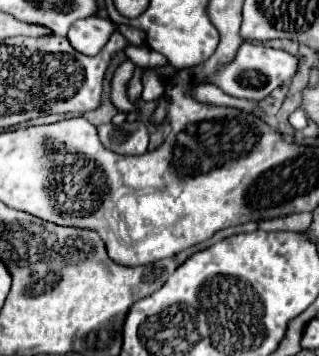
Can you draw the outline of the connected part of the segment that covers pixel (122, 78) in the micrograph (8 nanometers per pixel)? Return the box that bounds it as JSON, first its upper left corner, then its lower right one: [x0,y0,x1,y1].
[111,60,139,112]

